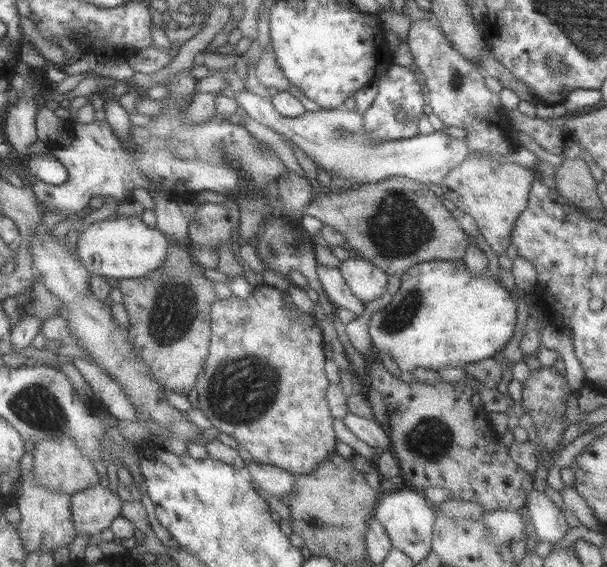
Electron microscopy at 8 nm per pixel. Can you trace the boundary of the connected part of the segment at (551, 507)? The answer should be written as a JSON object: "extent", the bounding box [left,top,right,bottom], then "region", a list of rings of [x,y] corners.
{"extent":[526,489,571,544],"region":[[[536,489],[530,491],[526,507],[536,529],[537,541],[557,544],[571,528],[562,509],[555,506],[549,496]]]}

